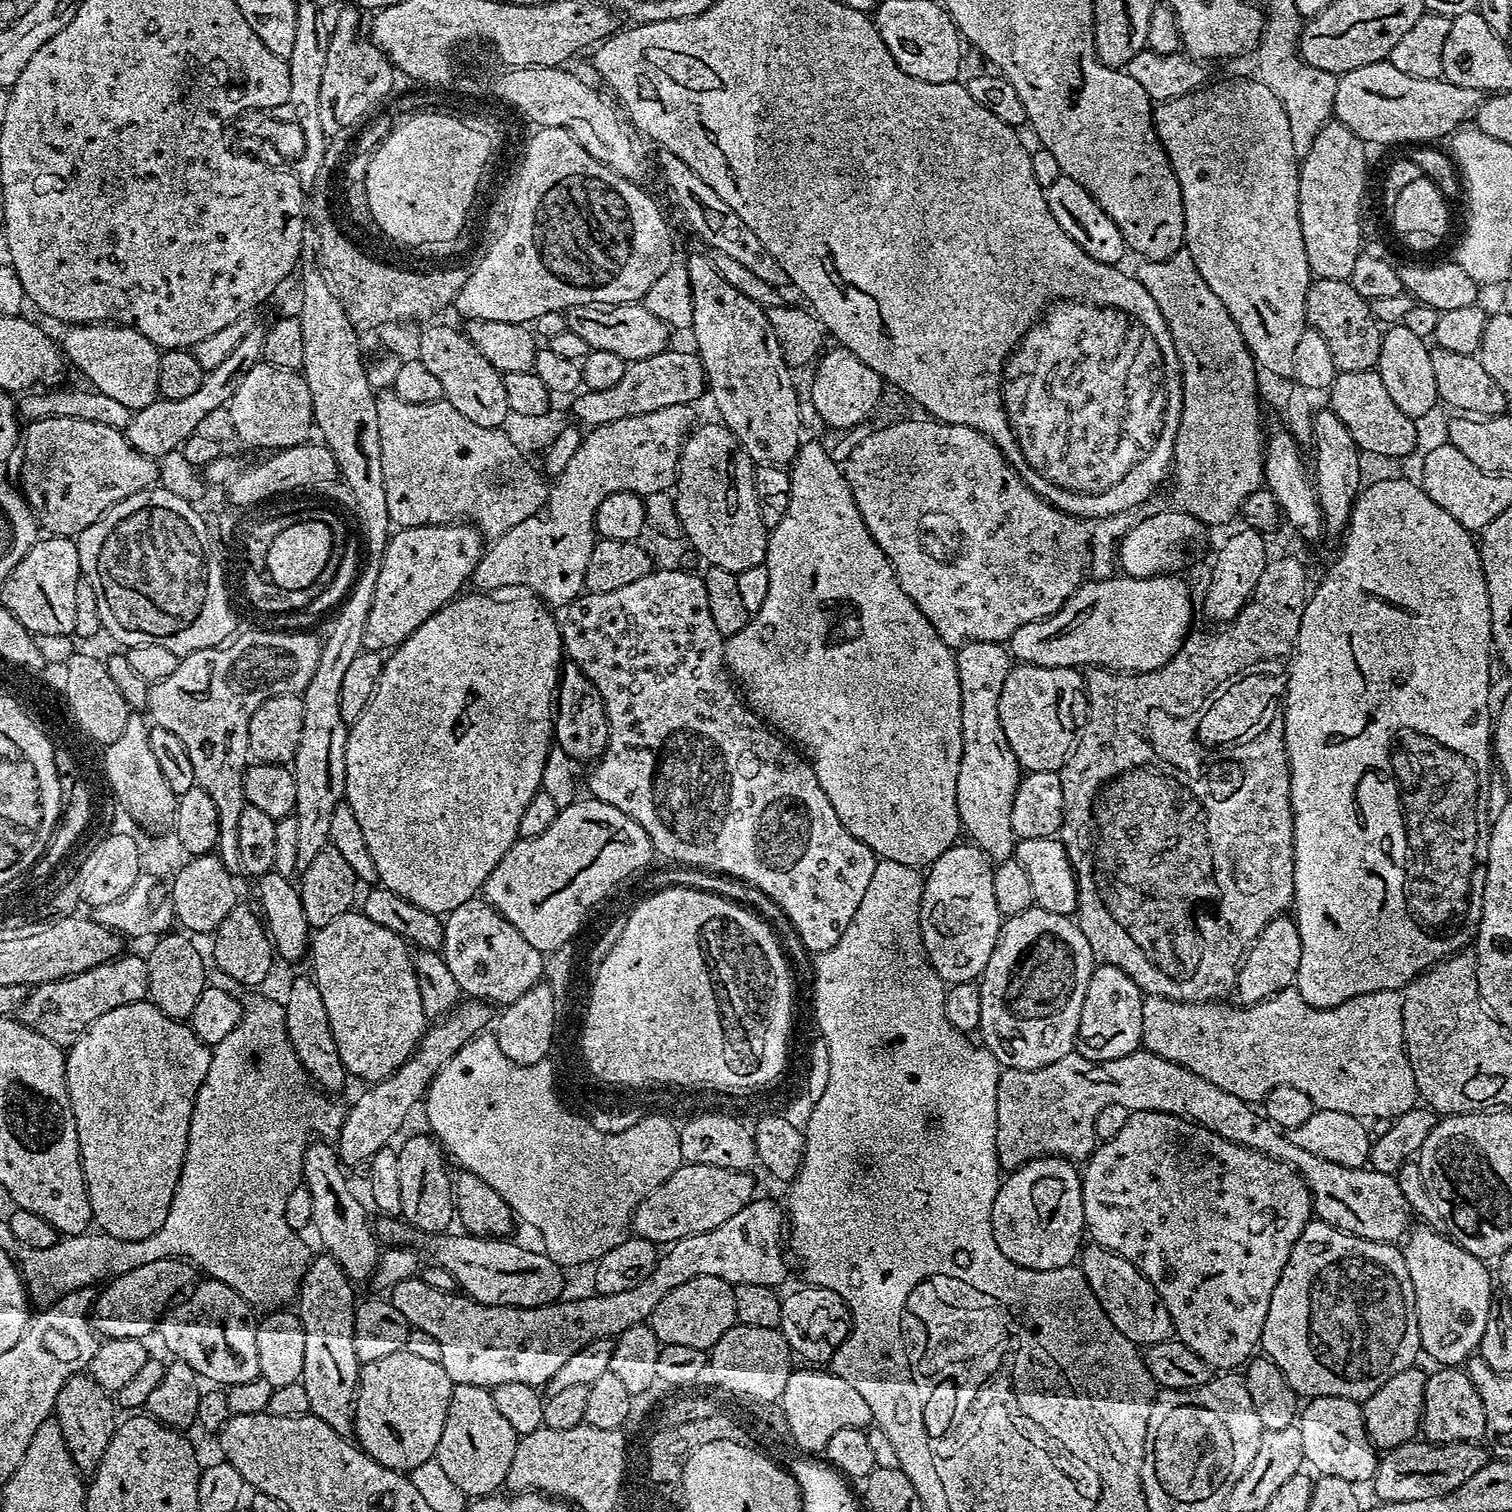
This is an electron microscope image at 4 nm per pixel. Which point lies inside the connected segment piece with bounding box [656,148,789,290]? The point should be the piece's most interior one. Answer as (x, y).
(713, 222)

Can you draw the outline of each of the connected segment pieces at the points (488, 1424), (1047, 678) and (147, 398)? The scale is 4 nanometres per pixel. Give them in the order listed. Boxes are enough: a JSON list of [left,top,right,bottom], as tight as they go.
[[434,1384,518,1498],[998,663,1086,772],[62,324,161,410]]

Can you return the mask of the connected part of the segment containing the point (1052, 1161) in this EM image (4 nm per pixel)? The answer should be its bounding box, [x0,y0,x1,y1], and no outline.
[992,1156,1086,1270]

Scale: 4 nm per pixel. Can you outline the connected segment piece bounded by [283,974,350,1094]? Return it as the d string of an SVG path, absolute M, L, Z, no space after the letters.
M308 974L298 977L289 986L288 1000L285 999L283 1005L284 1025L294 1046L294 1054L298 1054L298 1062L302 1062L303 1068L312 1075L313 1084L328 1094L342 1091L344 1083L349 1083L350 1077L342 1058L338 1056L338 1046L330 1030L330 1018L326 1018L326 1002L322 1002L322 994L315 979Z

